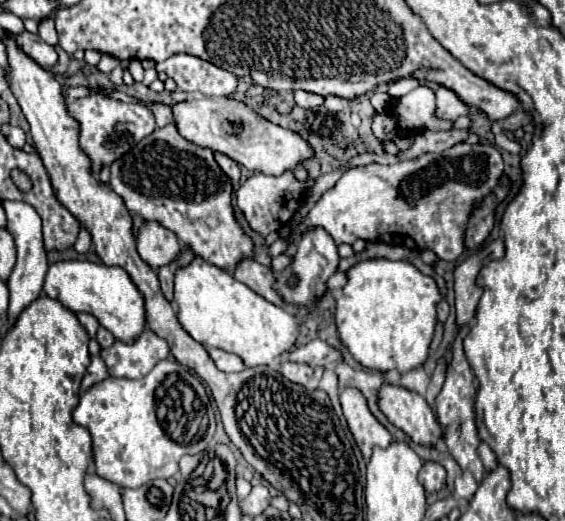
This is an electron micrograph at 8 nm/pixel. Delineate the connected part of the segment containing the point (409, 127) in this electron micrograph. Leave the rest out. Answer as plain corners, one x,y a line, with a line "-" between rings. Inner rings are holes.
417,86
401,98
391,98
389,114
397,120
397,130
401,134
453,128
451,120
435,116
435,92
429,86

